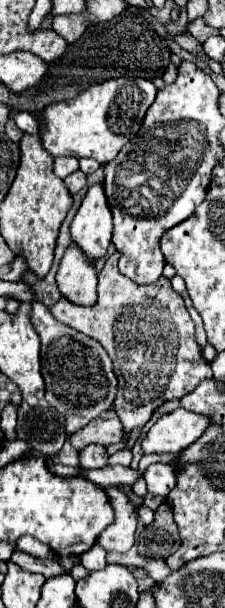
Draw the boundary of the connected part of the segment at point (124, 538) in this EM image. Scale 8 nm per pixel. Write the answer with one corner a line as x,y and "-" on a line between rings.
116,486
106,488
106,492
112,500
112,506
116,512
116,522
98,536
98,544
104,550
128,552
134,546
134,532
136,532
136,524
138,524
134,506

